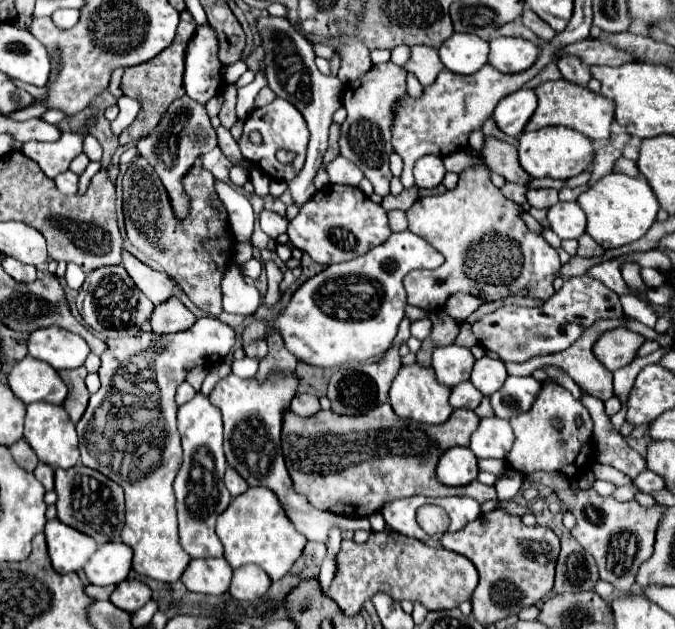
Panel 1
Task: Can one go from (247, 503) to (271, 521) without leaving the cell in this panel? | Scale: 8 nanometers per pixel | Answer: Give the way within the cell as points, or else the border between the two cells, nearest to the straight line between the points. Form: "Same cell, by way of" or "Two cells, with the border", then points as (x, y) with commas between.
Same cell, by way of (259, 512)

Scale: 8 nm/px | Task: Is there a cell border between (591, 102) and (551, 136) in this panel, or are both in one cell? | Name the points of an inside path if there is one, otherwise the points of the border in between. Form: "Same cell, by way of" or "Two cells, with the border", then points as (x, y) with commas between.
Two cells, with the border (525, 130), (536, 131), (543, 127), (565, 126), (583, 133), (591, 141)

